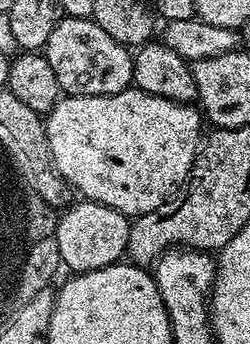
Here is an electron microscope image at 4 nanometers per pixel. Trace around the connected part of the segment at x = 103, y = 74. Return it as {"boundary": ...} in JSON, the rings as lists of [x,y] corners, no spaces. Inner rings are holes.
{"boundary":[[[62,17],[55,32],[47,36],[47,44],[43,47],[43,53],[47,64],[51,64],[51,72],[55,72],[55,80],[61,85],[66,95],[111,96],[133,86],[133,54],[130,47],[116,42],[112,33],[100,21],[93,18]]]}

